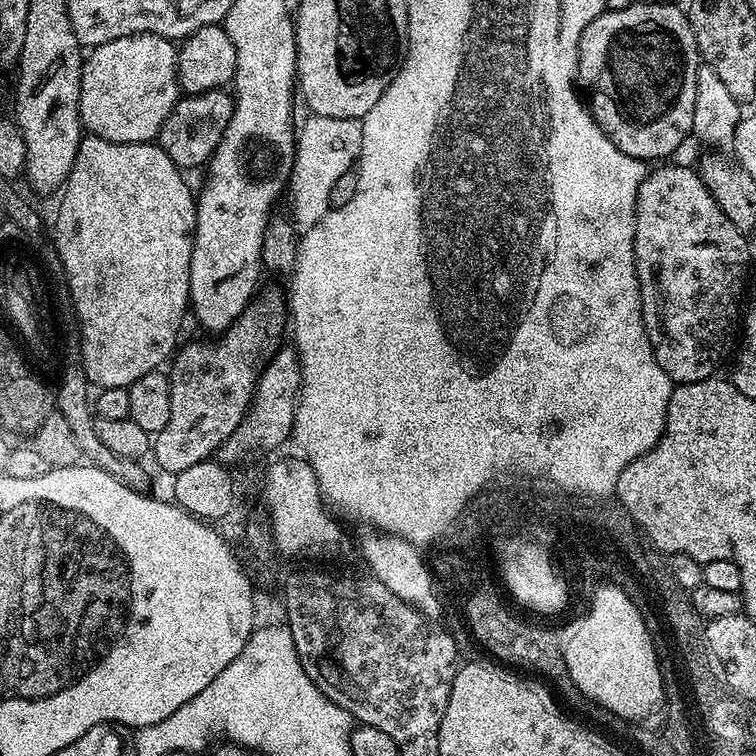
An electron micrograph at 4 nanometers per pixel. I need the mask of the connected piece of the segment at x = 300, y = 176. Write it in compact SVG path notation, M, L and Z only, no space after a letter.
M305 115L305 120L298 124L296 134L296 153L292 163L290 177L290 193L292 192L292 213L290 219L297 231L303 234L310 231L318 222L322 222L324 215L332 208L330 190L334 190L334 182L342 178L342 174L353 171L354 165L360 158L362 146L362 126L360 120L350 118L326 118L325 116Z

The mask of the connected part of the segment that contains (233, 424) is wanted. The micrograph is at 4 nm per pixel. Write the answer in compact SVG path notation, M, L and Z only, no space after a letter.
M276 292L273 296L263 296L263 294L257 295L249 304L247 310L237 318L225 332L219 333L215 337L216 340L213 344L188 344L179 349L171 357L170 365L172 364L172 372L167 373L168 381L170 382L170 422L166 422L166 426L162 426L160 432L155 433L154 439L150 444L150 456L151 459L156 459L156 464L164 472L169 474L175 474L182 470L188 469L189 466L194 466L198 462L215 457L219 453L220 447L226 442L226 438L230 438L230 434L234 434L234 430L238 430L238 426L244 420L244 415L247 414L252 402L252 397L256 390L256 382L260 379L260 373L265 364L271 360L272 355L282 347L282 340L280 335L286 332L286 296L280 292Z

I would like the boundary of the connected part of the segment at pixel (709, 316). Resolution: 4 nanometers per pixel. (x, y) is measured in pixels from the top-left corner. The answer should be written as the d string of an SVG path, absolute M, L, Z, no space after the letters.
M668 162L663 166L656 166L649 171L644 177L642 186L638 190L638 198L636 199L636 233L634 234L634 258L636 259L636 277L640 283L640 309L642 310L642 318L644 319L644 329L648 331L648 341L654 350L654 358L658 362L658 366L662 366L662 370L666 370L666 374L672 379L673 385L689 384L690 382L702 382L717 375L716 367L723 362L728 356L728 351L735 349L738 344L738 333L742 328L742 304L740 308L740 299L744 296L744 279L748 276L748 244L745 233L738 230L738 226L734 226L734 222L730 222L730 218L726 218L726 214L722 214L722 210L718 206L718 202L714 202L714 198L710 194L710 190L706 190L706 186L702 182L699 171L695 167L687 168L684 164L672 164L676 162Z

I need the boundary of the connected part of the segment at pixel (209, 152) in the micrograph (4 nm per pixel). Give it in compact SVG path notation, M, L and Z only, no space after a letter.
M217 90L203 92L197 96L185 95L177 100L174 110L162 122L158 143L162 150L181 170L207 165L216 152L218 142L226 134L226 126L230 126L233 97L227 91Z

